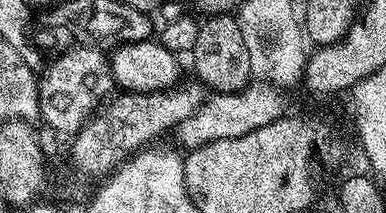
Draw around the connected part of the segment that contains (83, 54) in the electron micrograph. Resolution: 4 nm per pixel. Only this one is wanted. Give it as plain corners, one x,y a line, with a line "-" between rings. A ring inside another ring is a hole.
92,46
72,47
62,56
55,57
50,64
48,61
37,81
40,119
45,119
46,129
58,134
75,134
115,88
107,56
102,49

